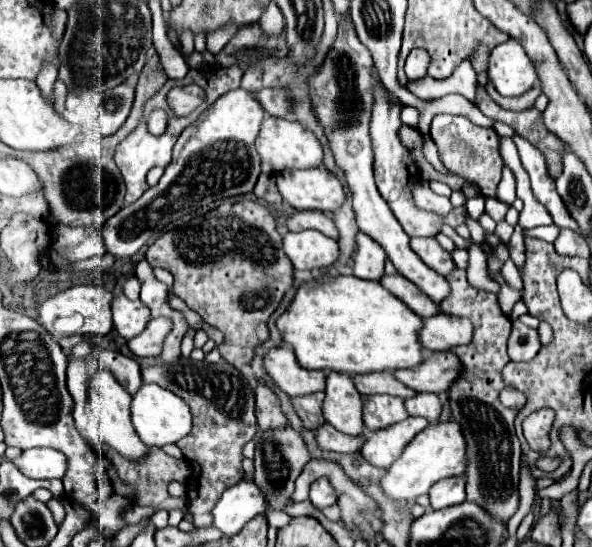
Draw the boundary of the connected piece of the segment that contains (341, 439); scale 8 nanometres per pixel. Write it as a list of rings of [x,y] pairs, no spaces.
[[[325,423],[319,427],[317,433],[317,441],[323,449],[327,451],[339,451],[339,453],[355,453],[355,451],[361,451],[363,443],[365,443],[365,435],[357,435],[357,437],[351,437],[347,433],[339,433],[333,429],[333,425]]]

